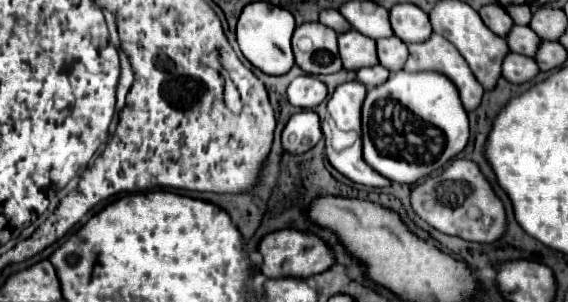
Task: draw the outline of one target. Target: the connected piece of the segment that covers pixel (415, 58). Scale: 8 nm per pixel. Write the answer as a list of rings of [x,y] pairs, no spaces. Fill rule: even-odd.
[[[434,33],[428,41],[408,45],[408,49],[410,49],[410,57],[408,57],[404,71],[442,73],[456,85],[466,111],[474,111],[480,105],[484,89],[472,75],[464,57],[458,53],[458,49],[448,39]]]

